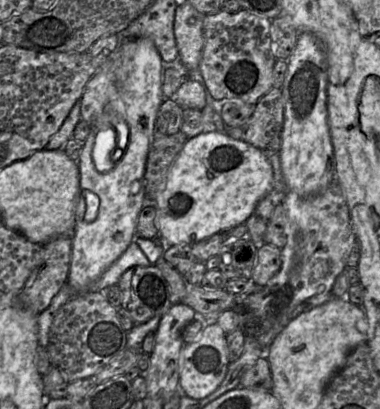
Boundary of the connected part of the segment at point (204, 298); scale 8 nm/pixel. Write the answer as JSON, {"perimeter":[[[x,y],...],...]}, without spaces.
{"perimeter":[[[187,282],[186,295],[179,303],[192,308],[206,320],[215,320],[223,311],[235,305],[235,294],[224,289],[204,288]]]}

